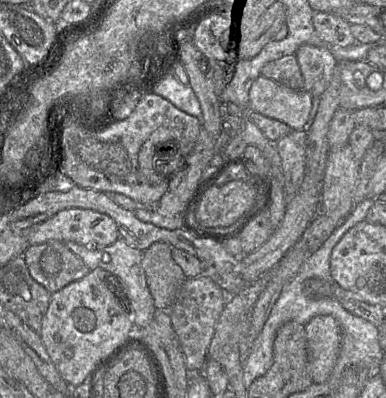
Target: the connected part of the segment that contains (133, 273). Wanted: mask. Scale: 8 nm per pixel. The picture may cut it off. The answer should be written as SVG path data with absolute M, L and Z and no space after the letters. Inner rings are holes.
M120 237L112 245L101 250L72 241L66 242L65 245L85 263L90 271L101 268L112 273L120 280L124 288L124 295L127 295L128 305L130 305L131 319L137 328L145 328L151 322L157 309L142 268L143 251L129 247Z

